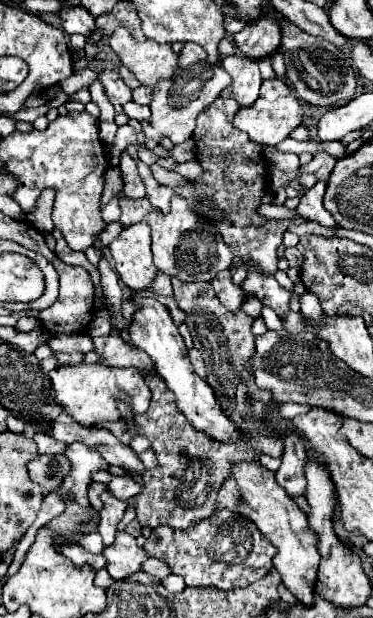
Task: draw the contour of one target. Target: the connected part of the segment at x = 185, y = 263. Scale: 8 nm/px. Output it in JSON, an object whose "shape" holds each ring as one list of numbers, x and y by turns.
{"shape":[[173,195,173,207,167,215,161,213,159,209,155,209,147,197,139,199,139,201,121,199,121,211,123,211,121,223,125,227,129,227,137,221,145,221,151,225,151,235,153,235,151,249,153,249,155,265,159,267,161,273,167,273,169,277,179,277,181,281,211,281,219,271,227,269,233,261,233,253,231,253,229,245,223,241,215,223,209,221,207,217,199,215,195,211,195,203,187,201,181,195]]}

